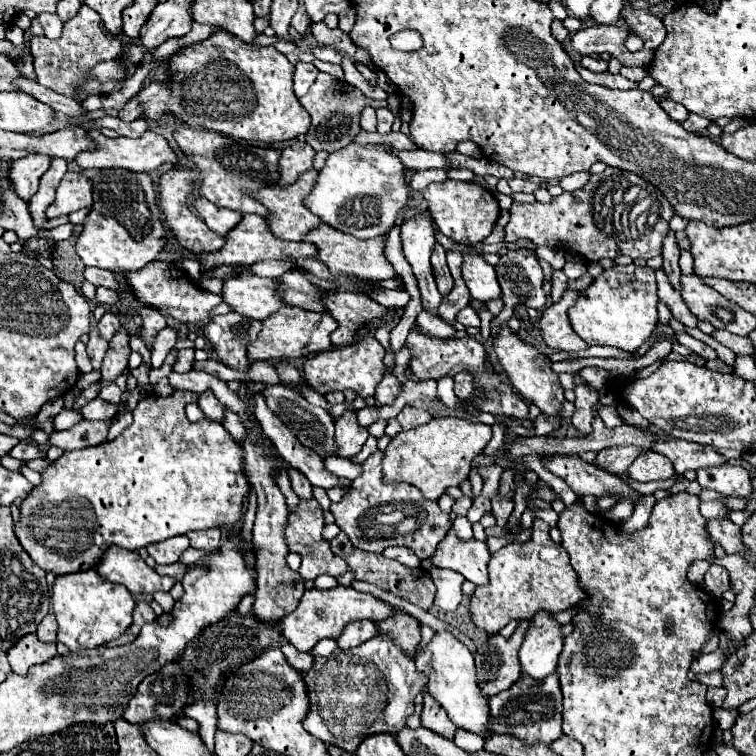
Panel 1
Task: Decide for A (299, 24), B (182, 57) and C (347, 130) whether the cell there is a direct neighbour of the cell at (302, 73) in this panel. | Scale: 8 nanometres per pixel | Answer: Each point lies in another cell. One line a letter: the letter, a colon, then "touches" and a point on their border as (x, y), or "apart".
A: apart
B: touches (292, 83)
C: touches (310, 86)

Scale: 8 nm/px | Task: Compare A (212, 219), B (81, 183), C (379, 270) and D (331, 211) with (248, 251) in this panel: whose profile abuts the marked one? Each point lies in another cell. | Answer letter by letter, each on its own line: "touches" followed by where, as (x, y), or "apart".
A: touches (235, 225)
B: apart
C: touches (312, 243)
D: apart

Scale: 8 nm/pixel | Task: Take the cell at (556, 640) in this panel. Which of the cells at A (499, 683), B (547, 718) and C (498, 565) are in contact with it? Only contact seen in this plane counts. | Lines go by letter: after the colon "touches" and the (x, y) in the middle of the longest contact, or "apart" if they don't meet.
A: touches (521, 645)
B: touches (537, 679)
C: touches (542, 609)

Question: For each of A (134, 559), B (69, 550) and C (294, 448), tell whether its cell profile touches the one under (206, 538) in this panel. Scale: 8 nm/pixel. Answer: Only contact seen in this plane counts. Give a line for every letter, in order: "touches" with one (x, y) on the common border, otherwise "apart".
A: apart
B: touches (205, 528)
C: apart

